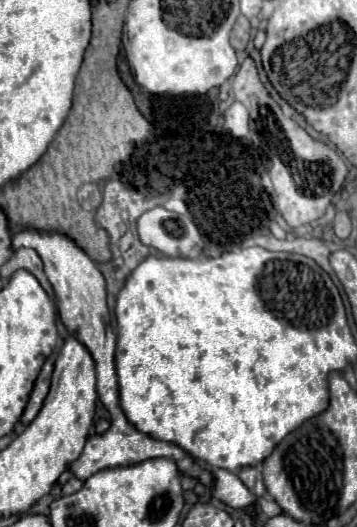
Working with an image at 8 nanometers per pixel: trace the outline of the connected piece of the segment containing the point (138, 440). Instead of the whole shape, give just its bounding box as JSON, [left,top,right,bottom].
[68,417,212,487]

